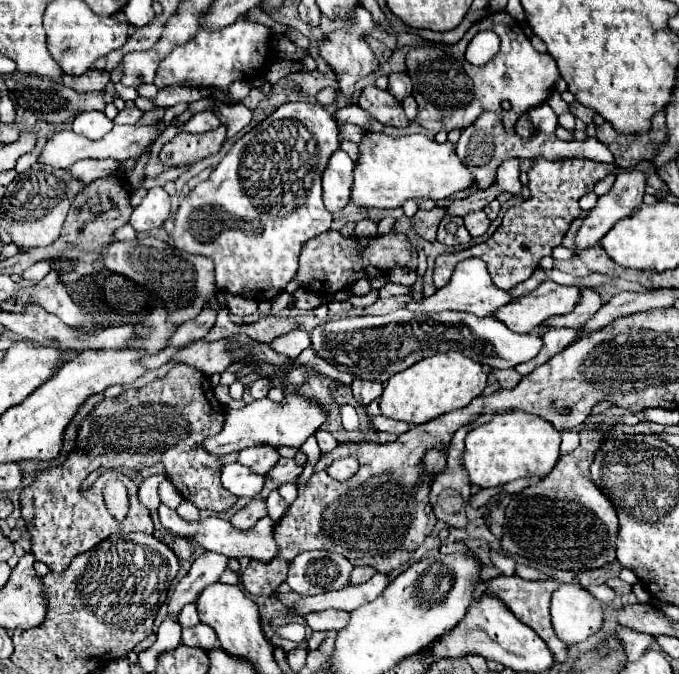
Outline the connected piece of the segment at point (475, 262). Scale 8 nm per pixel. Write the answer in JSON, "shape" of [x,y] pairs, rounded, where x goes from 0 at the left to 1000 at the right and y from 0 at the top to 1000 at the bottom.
{"shape":[[[685,384],[679,387],[670,402],[667,402],[667,411],[664,417],[641,432],[635,441],[626,441],[626,444],[605,444],[602,450],[596,450],[594,455],[602,458],[602,461],[620,461],[620,464],[644,464],[644,461],[691,461],[703,470],[714,470],[714,467],[723,467],[726,461],[732,461],[735,455],[747,453],[753,447],[753,438],[741,429],[732,429],[720,411],[720,402],[714,396],[714,390],[708,384]]]}

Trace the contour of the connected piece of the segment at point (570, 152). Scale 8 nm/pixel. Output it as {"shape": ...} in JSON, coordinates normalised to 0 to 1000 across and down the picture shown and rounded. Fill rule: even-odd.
{"shape":[[[714,168],[711,174],[700,177],[694,188],[685,188],[679,194],[676,212],[673,212],[673,230],[676,236],[694,251],[700,263],[700,274],[708,280],[717,280],[723,272],[729,272],[729,254],[732,248],[753,233],[803,233],[803,236],[823,236],[823,233],[853,233],[853,236],[870,236],[879,242],[900,242],[903,230],[900,224],[882,212],[876,203],[865,203],[862,209],[826,209],[817,200],[803,200],[803,197],[785,197],[779,203],[764,203],[761,197],[741,194],[741,182],[735,171],[729,168]]]}

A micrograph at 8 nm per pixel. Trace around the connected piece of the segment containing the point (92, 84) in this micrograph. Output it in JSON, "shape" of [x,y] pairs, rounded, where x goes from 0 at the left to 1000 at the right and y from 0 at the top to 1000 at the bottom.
{"shape":[[[131,102],[116,114],[108,111],[93,111],[93,123],[110,135],[119,138],[131,138],[131,135],[155,135],[161,120],[161,108],[158,105],[146,105],[146,102]]]}

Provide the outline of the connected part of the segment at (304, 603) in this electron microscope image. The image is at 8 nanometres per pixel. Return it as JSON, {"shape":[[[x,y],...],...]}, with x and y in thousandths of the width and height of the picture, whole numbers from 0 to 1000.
{"shape":[[[555,850],[546,856],[541,865],[526,868],[526,871],[508,871],[499,877],[485,877],[476,883],[461,883],[461,886],[443,886],[434,901],[426,901],[423,909],[429,912],[455,912],[464,907],[479,907],[479,904],[505,904],[505,907],[523,907],[535,895],[549,892],[564,880],[564,874],[573,868],[567,850]]]}

